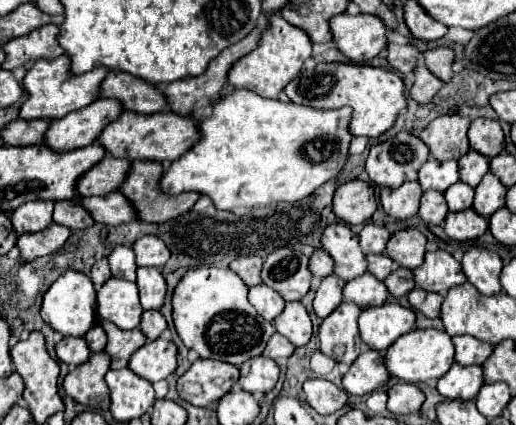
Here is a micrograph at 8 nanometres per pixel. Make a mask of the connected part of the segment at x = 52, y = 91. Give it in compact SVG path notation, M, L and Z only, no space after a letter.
M63 54L57 60L37 60L25 74L23 86L29 92L29 100L21 106L19 116L23 120L33 118L63 118L69 112L81 110L87 104L97 100L97 84L105 80L105 72L109 68L93 68L93 72L85 72L85 76L73 76L69 72L69 56Z

